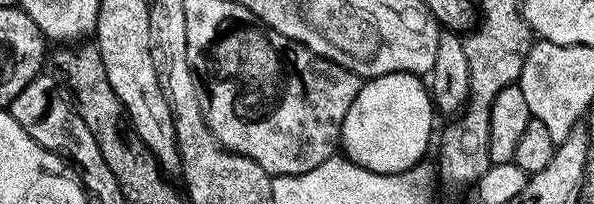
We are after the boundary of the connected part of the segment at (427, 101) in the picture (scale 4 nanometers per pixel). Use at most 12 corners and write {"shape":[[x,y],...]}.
{"shape":[[373,77],[344,124],[343,152],[383,177],[433,148],[429,86]]}

